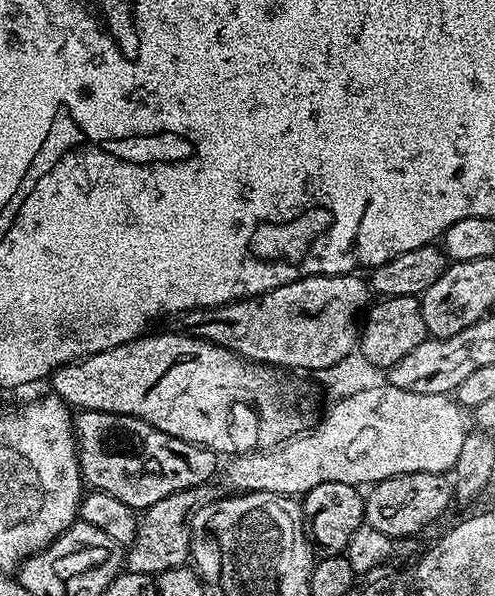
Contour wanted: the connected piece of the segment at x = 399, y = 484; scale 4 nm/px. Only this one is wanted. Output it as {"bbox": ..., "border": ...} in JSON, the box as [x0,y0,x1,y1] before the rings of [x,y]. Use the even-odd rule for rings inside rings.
{"bbox":[364,472,454,538],"border":[[[403,472],[400,476],[376,481],[369,492],[372,493],[367,493],[364,501],[367,527],[382,530],[382,534],[393,538],[414,535],[454,504],[453,481],[442,472]]]}

